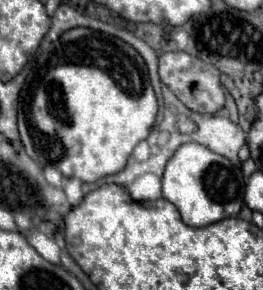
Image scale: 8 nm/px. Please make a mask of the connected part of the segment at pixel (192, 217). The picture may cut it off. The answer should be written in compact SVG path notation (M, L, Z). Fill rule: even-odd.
M190 142L182 144L166 162L162 196L178 208L184 224L200 228L238 216L244 202L244 178L240 168L236 168L230 160L224 160L224 156L204 148L202 144Z

